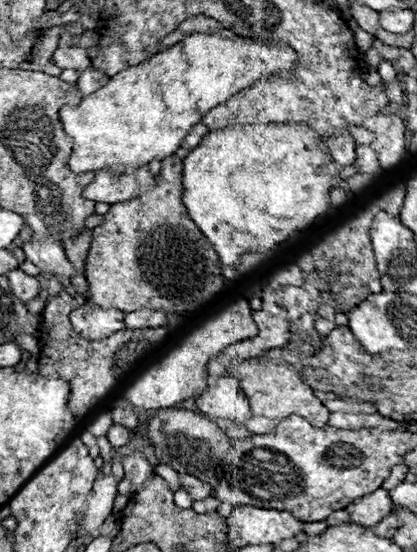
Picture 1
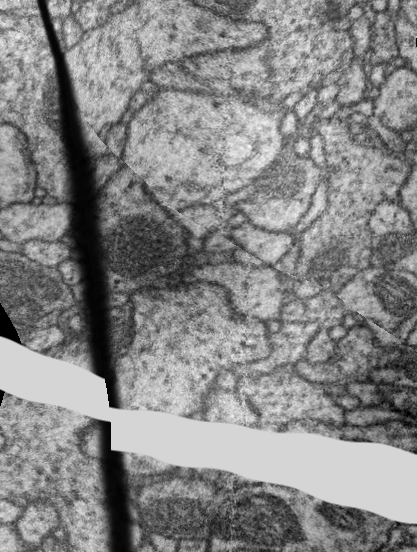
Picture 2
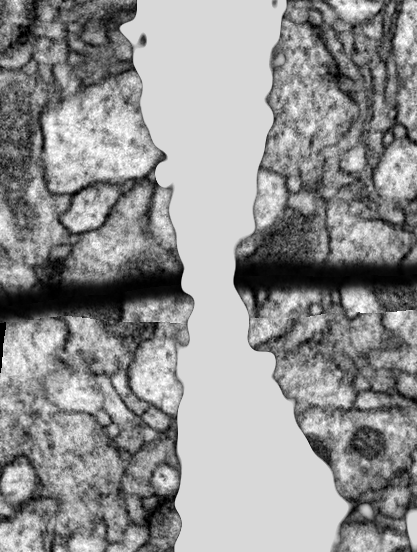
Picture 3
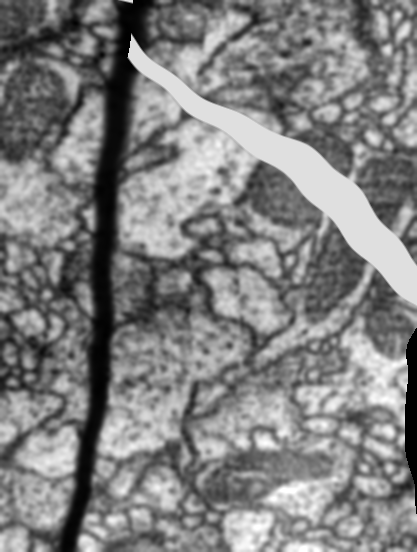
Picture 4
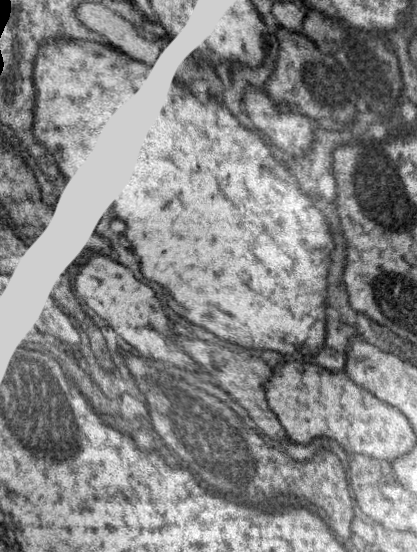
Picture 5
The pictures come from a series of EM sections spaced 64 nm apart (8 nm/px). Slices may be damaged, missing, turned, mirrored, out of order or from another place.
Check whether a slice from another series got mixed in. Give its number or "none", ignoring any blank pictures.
5

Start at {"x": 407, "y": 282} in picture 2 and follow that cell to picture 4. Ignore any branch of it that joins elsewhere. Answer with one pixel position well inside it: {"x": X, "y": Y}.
{"x": 380, "y": 341}

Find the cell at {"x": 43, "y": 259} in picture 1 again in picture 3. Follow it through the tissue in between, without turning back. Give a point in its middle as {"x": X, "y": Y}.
{"x": 10, "y": 274}

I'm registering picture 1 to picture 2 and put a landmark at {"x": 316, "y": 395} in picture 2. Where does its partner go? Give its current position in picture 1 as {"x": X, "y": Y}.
{"x": 302, "y": 390}

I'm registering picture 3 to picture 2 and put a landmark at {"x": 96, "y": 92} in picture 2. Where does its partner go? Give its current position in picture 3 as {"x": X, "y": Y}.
{"x": 110, "y": 148}

